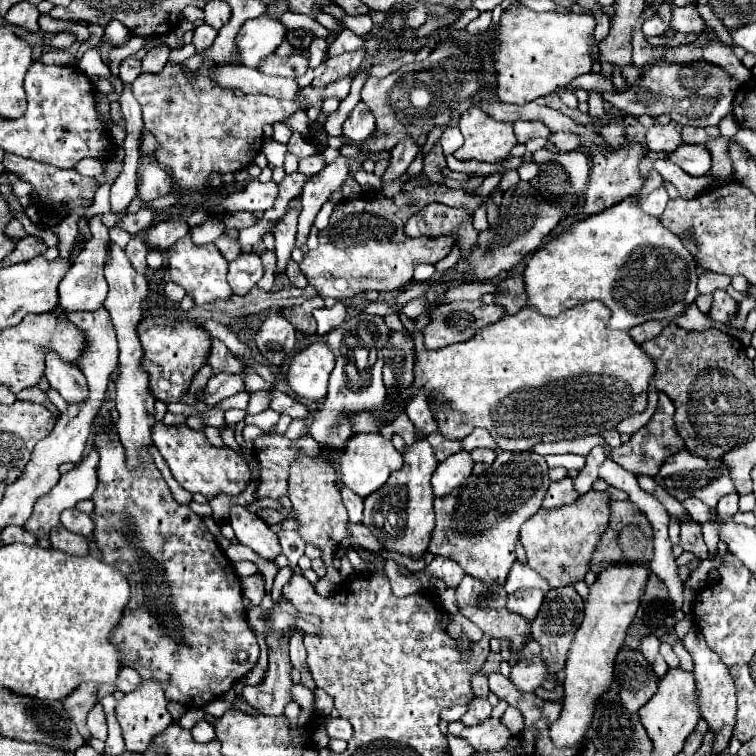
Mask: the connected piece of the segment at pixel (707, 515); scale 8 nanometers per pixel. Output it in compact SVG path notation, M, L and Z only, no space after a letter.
M687 498L687 500L683 502L683 506L685 506L685 510L693 516L695 522L703 524L703 522L709 522L709 520L711 520L711 508L709 508L705 502L701 502L699 498Z

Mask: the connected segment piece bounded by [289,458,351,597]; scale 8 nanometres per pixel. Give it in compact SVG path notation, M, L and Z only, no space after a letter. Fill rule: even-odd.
M301 458L301 462L293 462L293 470L289 476L289 500L295 510L297 520L297 534L303 542L311 542L321 550L321 558L327 567L327 575L318 581L316 592L321 596L329 596L342 584L340 573L334 569L333 561L337 548L345 538L351 536L347 526L347 510L341 502L339 494L339 480L335 472L329 472L329 462L323 458Z

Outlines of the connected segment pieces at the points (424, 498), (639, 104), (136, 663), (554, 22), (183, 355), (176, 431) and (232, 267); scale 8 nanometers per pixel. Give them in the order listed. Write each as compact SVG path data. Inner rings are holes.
M417 440L415 444L403 450L403 468L395 470L389 480L373 494L365 498L363 524L373 530L373 534L387 542L385 548L391 552L407 554L419 558L427 552L427 544L431 538L431 530L435 526L433 516L433 492L431 492L431 476L437 468L435 452L427 440Z
M655 62L647 64L643 76L619 94L619 102L611 102L615 108L623 110L631 116L661 116L669 114L673 122L689 124L689 126L715 126L733 110L733 96L739 84L719 66L709 62Z
M103 432L101 436L95 438L95 446L99 448L99 466L97 466L97 474L99 474L99 486L93 492L93 502L95 502L95 510L91 512L91 518L95 522L95 542L99 546L99 550L103 552L103 560L109 564L115 564L129 580L131 584L131 602L127 604L127 608L123 610L123 618L117 624L117 628L111 634L111 642L117 644L121 648L121 656L123 656L123 666L135 668L141 678L157 678L163 682L165 686L165 696L169 698L169 702L179 702L183 706L189 708L197 708L203 706L205 702L211 702L213 698L221 698L227 690L231 690L235 686L237 680L241 680L245 674L249 674L257 660L259 660L259 644L255 634L251 632L249 624L247 624L247 614L245 614L245 606L243 606L243 590L241 590L241 582L239 576L231 564L231 560L225 556L225 552L219 548L219 544L215 542L213 534L209 534L209 530L205 528L205 522L189 508L189 506L181 506L175 502L175 498L171 496L171 490L167 486L167 482L163 480L159 470L137 470L137 474L133 474L133 470L125 470L125 452L121 450L121 444L117 442L117 436L111 436L109 432ZM239 652L247 652L247 662L239 662L237 654Z
M511 4L493 40L497 68L497 96L507 104L525 104L563 88L573 78L591 72L591 48L595 44L595 18L575 12L535 12L523 4Z
M145 316L137 326L137 336L141 340L143 356L141 368L149 374L149 390L159 402L179 402L189 390L193 376L207 362L211 336L201 332L193 322L165 318L165 316Z
M155 422L153 426L153 444L171 468L173 478L189 492L201 492L207 498L213 498L217 494L229 494L237 496L241 494L249 484L249 466L243 456L235 454L231 448L213 446L203 432L195 432L187 428L185 424L179 426L163 426L161 422Z
M239 254L233 262L229 262L227 282L233 290L233 294L245 296L263 276L263 264L259 254Z

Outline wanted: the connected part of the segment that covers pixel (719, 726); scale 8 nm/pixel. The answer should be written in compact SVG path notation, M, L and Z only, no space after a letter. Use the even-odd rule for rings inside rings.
M691 628L691 632L687 632L683 636L683 646L685 650L693 656L693 664L695 664L695 682L697 682L697 692L699 692L699 708L701 708L701 716L709 722L709 728L715 732L715 744L713 744L713 752L721 752L727 748L731 736L733 736L733 726L735 726L735 714L737 714L737 688L735 682L727 670L725 664L721 664L721 658L717 658L717 652L713 652L705 638L701 636L701 632L697 628Z

